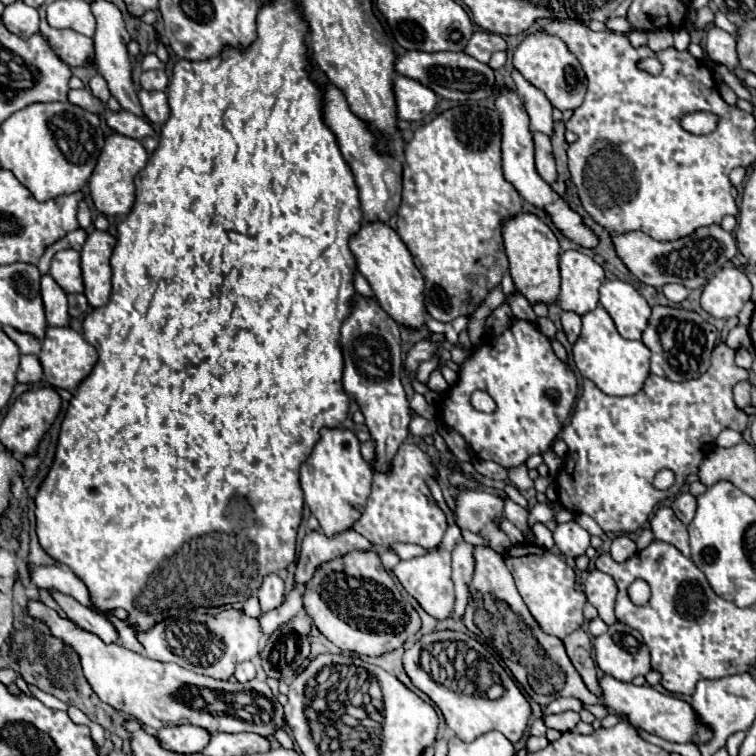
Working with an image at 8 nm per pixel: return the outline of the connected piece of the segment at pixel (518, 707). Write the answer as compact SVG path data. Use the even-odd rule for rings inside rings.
M432 632L422 636L420 640L422 644L414 644L406 654L404 654L404 670L410 676L410 680L422 690L426 692L432 702L442 710L446 724L456 732L456 736L462 742L472 742L478 736L490 732L490 730L498 730L502 732L512 744L516 744L526 728L528 728L528 720L530 720L530 704L524 698L524 694L520 692L520 688L516 686L516 682L502 670L502 666L498 666L498 662L494 660L494 656L490 656L482 644L478 644L474 638L460 634L460 632ZM466 656L476 656L478 660L468 664ZM480 664L484 666L494 666L492 670L498 672L502 686L506 688L504 696L490 700L486 696L480 696L476 692L476 686L472 684L472 668L478 668Z

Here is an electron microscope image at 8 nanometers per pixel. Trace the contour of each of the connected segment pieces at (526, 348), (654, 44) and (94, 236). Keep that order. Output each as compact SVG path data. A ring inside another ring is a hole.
M516 320L500 336L474 348L472 356L460 368L458 384L454 384L444 394L444 398L440 402L440 414L450 428L454 428L458 434L464 436L464 440L470 444L472 452L478 458L492 460L492 462L500 464L502 468L514 468L514 466L524 464L532 454L544 454L552 446L552 442L556 440L558 432L562 430L564 422L568 420L568 416L572 412L572 406L576 400L576 390L578 390L578 384L574 378L574 372L556 358L548 338L534 324L530 324L526 320ZM548 388L556 388L560 392L558 404L554 404L546 396ZM474 390L486 390L496 400L498 410L494 414L484 414L484 412L474 410L470 404L470 396Z
M650 30L648 46L652 50L666 50L672 46L672 32L670 30Z
M94 230L88 234L84 248L80 251L82 274L84 274L84 294L90 306L104 306L112 292L112 268L110 256L114 252L116 238L110 232Z

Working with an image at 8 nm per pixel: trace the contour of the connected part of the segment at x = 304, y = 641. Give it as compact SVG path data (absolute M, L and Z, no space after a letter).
M306 612L274 630L260 650L260 666L268 678L294 678L310 656L312 618Z

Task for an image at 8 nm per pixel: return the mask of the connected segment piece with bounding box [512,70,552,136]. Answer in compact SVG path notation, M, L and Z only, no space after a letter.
M512 70L512 78L518 90L516 94L530 116L530 130L552 136L552 104L544 98L544 92L536 90L536 86L532 86L518 70Z

